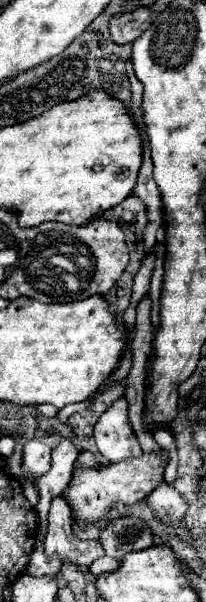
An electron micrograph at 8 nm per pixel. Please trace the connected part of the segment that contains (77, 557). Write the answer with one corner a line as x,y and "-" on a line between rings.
56,497
48,515
44,555
48,559
60,557
76,567
84,565
84,569
88,569
94,559
104,555
104,549
98,541
82,541
72,533
72,511
60,501
60,497

